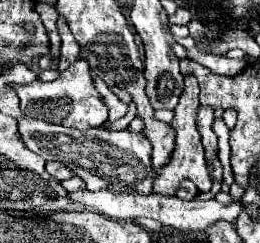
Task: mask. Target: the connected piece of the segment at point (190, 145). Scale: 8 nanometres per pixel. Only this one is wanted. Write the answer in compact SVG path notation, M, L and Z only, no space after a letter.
M192 74L184 76L184 82L186 82L186 88L174 110L176 118L172 120L172 128L176 130L176 146L174 146L174 152L172 152L168 164L156 172L154 194L176 194L182 180L192 180L196 184L198 192L208 192L212 186L212 180L208 178L208 170L206 170L206 162L204 162L204 148L200 146L200 134L196 130L196 110L200 106L200 102L198 102L200 88Z

